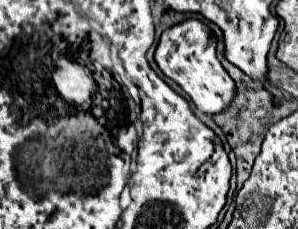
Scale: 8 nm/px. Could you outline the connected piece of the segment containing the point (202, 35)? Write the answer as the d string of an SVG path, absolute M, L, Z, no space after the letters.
M195 18L171 26L161 34L155 50L155 62L167 78L177 82L187 92L197 110L205 114L213 116L221 112L235 98L235 82L217 58L217 40L211 36L209 28Z

